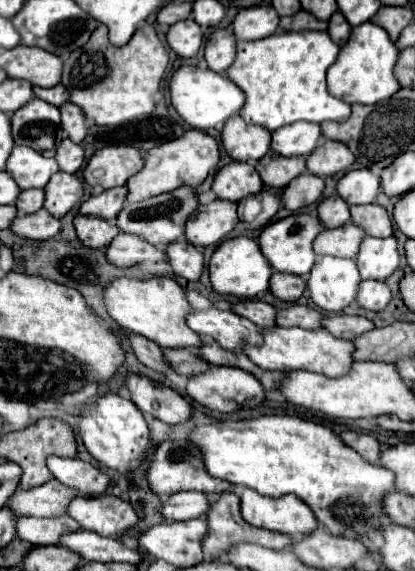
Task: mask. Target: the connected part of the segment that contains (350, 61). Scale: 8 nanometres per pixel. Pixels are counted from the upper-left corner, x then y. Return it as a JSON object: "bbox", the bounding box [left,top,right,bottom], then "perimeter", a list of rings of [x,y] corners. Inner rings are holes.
{"bbox":[327,22,399,104],"perimeter":[[[365,22],[351,28],[351,36],[347,44],[343,44],[339,60],[327,70],[327,90],[331,92],[331,96],[347,104],[377,104],[391,98],[399,90],[399,82],[393,76],[397,54],[399,50],[377,24]]]}

